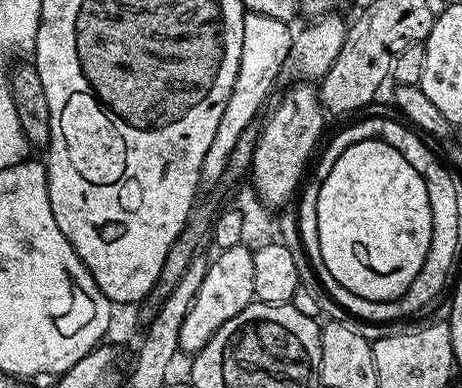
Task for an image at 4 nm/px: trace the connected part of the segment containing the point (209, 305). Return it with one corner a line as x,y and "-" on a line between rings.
240,244
220,251
210,261
207,276
203,276
203,284
199,284
199,292
189,304
189,311
183,320
183,328
179,328
179,347
186,355
192,356
202,350
211,340
211,336
231,316
239,316
243,308
247,308
255,301
255,272
253,271
253,250

